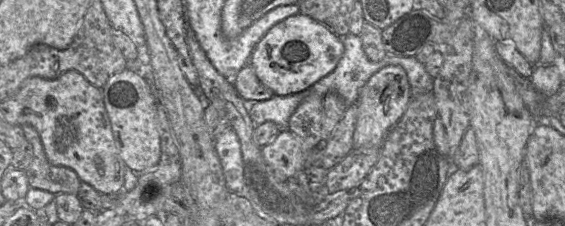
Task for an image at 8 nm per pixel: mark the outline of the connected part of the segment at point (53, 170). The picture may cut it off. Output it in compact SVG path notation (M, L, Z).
M30 125L21 127L33 149L32 161L26 171L29 186L54 195L77 195L82 183L78 175L70 168L52 165L46 157L38 132Z

